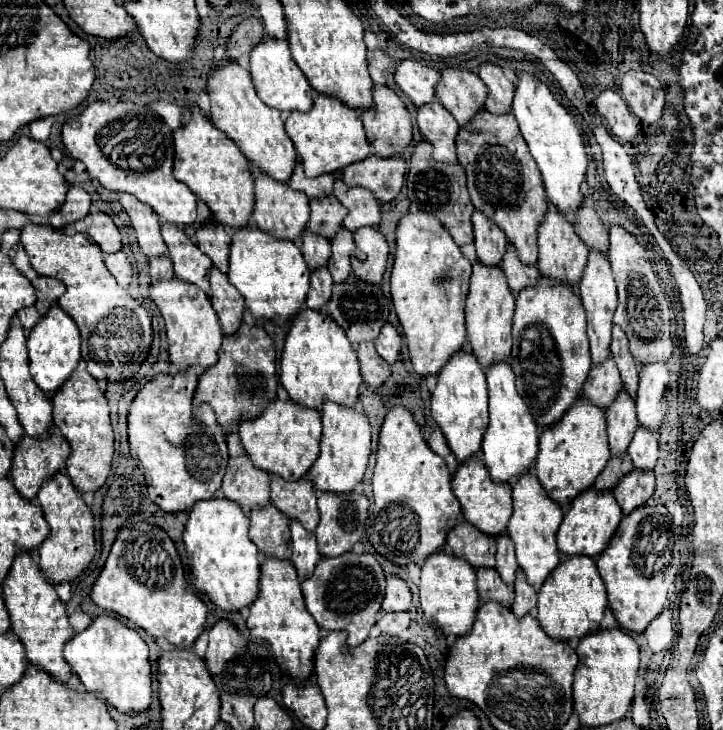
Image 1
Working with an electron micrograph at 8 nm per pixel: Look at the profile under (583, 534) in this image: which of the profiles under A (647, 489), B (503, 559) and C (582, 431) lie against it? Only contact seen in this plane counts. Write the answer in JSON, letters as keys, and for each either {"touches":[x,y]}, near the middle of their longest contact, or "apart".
{"A":{"touches":[617,502]},"B":"apart","C":{"touches":[577,495]}}

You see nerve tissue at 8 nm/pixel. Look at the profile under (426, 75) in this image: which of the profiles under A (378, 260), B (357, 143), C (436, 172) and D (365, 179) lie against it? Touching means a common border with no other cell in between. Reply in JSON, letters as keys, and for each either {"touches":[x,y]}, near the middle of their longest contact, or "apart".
{"A":"apart","B":"apart","C":"apart","D":"apart"}

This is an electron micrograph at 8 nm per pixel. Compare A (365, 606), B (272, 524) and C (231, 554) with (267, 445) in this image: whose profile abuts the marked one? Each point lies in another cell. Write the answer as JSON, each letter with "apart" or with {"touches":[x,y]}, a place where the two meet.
{"A":"apart","B":"apart","C":"apart"}

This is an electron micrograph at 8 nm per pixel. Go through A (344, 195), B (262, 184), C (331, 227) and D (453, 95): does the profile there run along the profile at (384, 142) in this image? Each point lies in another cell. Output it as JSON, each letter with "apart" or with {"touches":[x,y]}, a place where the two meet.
{"A":"apart","B":"apart","C":"apart","D":"apart"}

